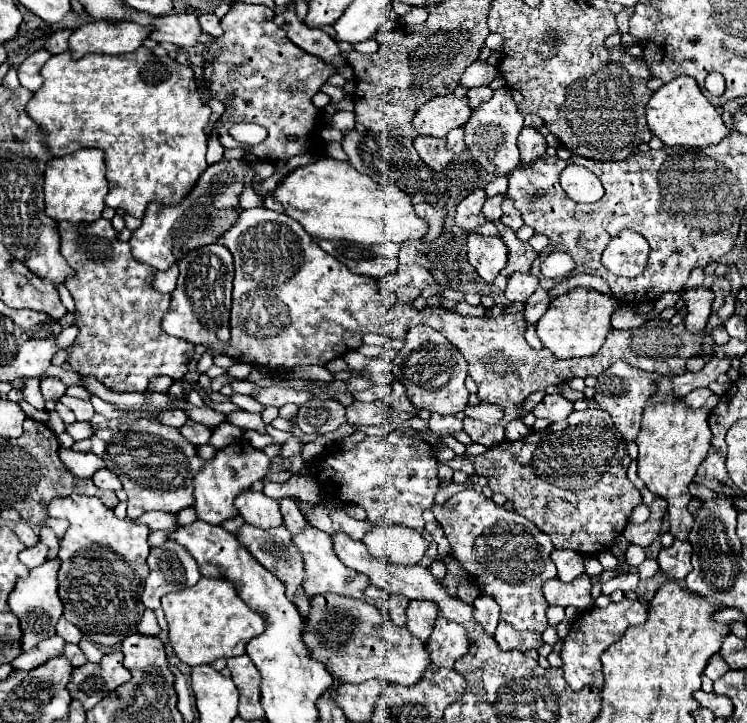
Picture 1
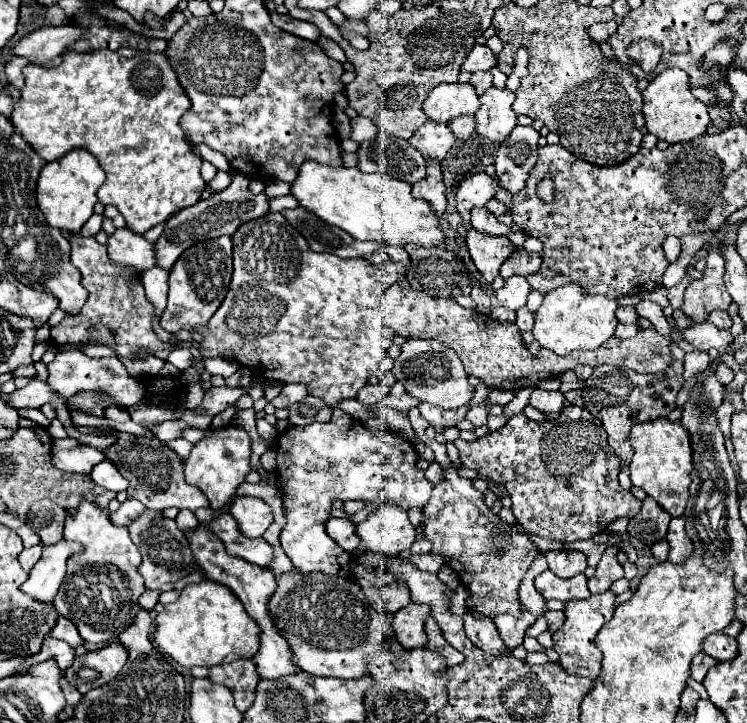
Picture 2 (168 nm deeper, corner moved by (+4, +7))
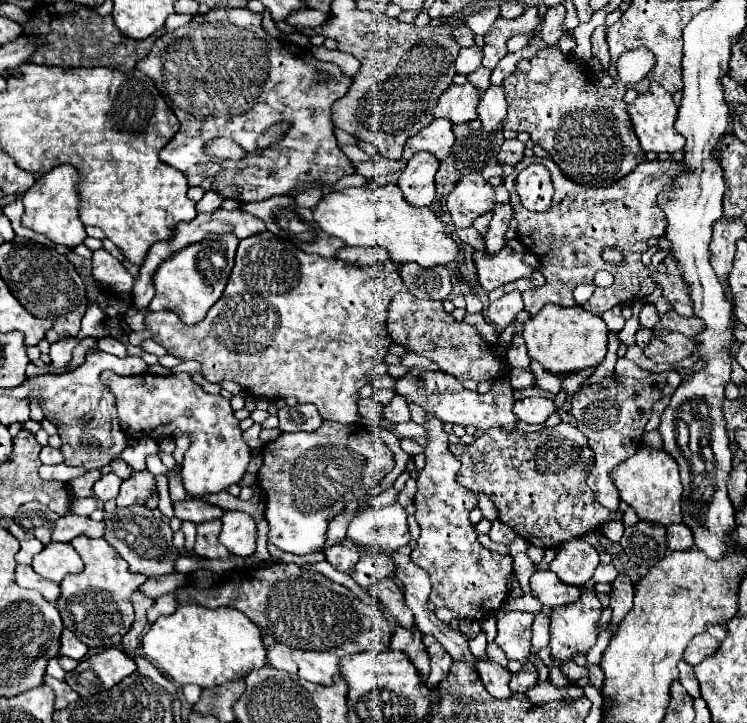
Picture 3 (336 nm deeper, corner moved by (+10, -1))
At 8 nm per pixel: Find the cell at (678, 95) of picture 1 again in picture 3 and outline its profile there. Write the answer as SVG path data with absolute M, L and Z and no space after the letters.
M651 83L649 91L639 95L631 105L629 105L629 115L631 123L635 129L635 135L643 147L643 151L655 151L655 153L675 153L685 147L685 137L675 131L675 121L677 121L677 111L679 107L673 103L673 95L665 91L659 83Z

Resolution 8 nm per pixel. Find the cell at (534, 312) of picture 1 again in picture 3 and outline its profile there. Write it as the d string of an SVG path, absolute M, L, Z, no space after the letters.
M515 335L511 341L511 351L507 351L507 359L513 367L529 367L529 355L527 355L527 347L525 341L521 339L521 335Z

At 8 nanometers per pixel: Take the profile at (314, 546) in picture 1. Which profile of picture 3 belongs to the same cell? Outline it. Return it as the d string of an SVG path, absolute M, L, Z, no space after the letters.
M323 421L313 433L281 433L263 447L261 455L263 467L257 479L265 491L269 543L293 555L321 551L329 521L349 501L363 497L371 487L379 485L395 467L393 453L377 431L333 421Z

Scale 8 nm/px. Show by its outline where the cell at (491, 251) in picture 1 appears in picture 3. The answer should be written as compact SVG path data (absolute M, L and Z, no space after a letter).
M505 245L497 255L485 255L483 251L473 251L473 263L477 269L477 277L481 287L489 293L509 281L517 281L521 277L529 277L533 269L525 265L523 253Z

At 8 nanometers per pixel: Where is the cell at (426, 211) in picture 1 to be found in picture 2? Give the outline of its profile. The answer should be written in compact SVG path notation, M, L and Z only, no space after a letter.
M427 159L427 175L413 185L413 195L427 199L431 207L435 207L435 213L441 215L445 211L445 185L441 177L441 163L437 159Z

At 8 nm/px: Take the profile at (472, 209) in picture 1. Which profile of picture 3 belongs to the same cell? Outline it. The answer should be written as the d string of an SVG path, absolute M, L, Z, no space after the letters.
M479 173L459 179L457 187L447 195L447 209L455 227L471 227L473 221L489 213L495 203L495 191Z

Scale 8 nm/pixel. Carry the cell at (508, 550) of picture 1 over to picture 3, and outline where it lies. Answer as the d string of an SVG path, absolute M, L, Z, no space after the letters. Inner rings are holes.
M427 415L425 429L429 443L425 447L425 467L417 477L415 495L415 519L421 527L421 535L411 551L411 559L431 577L433 591L429 601L435 607L447 607L461 619L485 621L491 610L498 610L507 597L507 577L513 573L513 557L491 551L477 541L475 525L469 521L469 513L477 507L477 495L455 479L459 459L449 451L443 421ZM489 583L495 583L495 588L489 589Z

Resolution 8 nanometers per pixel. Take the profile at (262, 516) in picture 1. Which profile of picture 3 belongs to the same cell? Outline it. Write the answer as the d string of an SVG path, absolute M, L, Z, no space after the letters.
M225 511L219 541L237 557L251 557L255 553L257 521L243 511Z

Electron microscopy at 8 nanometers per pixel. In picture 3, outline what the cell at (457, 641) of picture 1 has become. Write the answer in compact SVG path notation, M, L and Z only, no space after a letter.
M423 635L423 643L425 643L425 649L431 657L431 673L427 677L427 687L433 689L439 681L445 679L445 675L449 673L449 667L453 663L451 655L441 647L441 643L437 643L437 639L433 639L431 635Z

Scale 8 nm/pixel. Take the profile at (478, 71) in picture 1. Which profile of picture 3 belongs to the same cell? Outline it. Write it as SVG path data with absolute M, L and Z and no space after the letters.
M469 47L469 49L461 49L461 55L457 57L455 65L457 65L457 73L461 75L469 75L475 69L481 67L481 59L483 59L483 49L481 47Z

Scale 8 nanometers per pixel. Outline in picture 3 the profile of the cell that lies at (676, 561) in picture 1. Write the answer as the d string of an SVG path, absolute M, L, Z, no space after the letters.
M683 523L667 525L667 549L669 551L687 551L693 549L693 533Z

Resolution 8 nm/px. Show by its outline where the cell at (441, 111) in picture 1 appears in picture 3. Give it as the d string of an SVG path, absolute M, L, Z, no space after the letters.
M451 85L441 97L437 99L437 105L433 109L433 117L445 117L453 123L469 123L477 119L477 103L479 103L479 91L471 85Z

